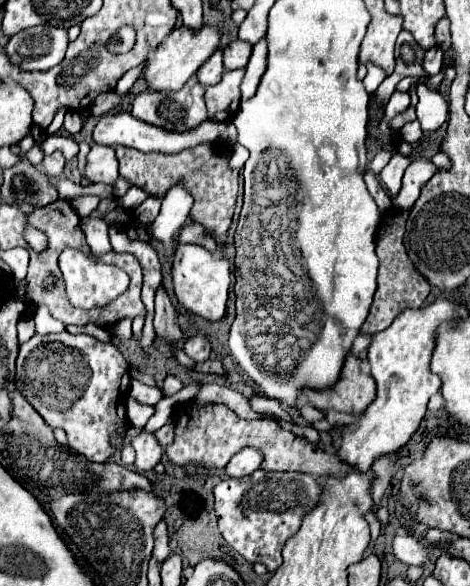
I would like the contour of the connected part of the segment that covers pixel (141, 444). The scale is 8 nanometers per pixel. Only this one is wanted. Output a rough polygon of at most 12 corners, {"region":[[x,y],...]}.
{"region":[[139,432],[131,446],[139,472],[153,470],[163,448],[149,432]]}

